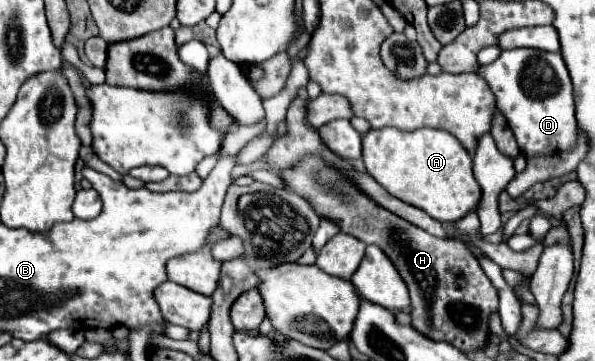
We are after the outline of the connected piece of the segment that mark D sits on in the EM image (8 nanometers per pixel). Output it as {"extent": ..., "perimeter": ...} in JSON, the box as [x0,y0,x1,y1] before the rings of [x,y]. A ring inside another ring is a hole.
{"extent":[476,48,578,158],"perimeter":[[[514,48],[514,50],[502,50],[500,58],[494,60],[488,66],[478,66],[476,70],[490,86],[490,90],[496,96],[498,110],[508,122],[508,128],[512,130],[520,154],[524,158],[534,156],[550,156],[552,152],[562,154],[564,150],[572,150],[578,142],[578,124],[574,118],[574,96],[572,96],[572,82],[566,70],[566,64],[558,52],[544,52],[544,50],[532,50],[532,48]]]}

